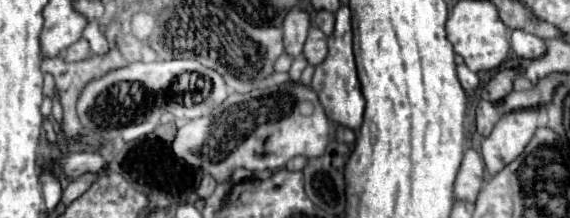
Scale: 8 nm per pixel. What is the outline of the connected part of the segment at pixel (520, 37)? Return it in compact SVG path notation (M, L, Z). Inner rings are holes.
M513 29L511 31L511 49L523 59L539 59L545 55L545 41L533 33Z

